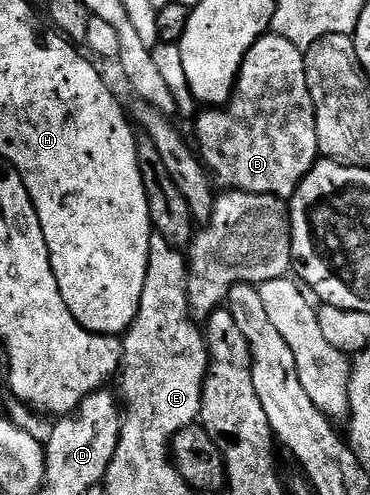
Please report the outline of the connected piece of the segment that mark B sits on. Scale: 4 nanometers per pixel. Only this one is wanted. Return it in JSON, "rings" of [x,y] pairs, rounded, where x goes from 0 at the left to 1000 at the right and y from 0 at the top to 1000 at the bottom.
{"rings":[[[722,65],[670,103],[616,210],[538,226],[532,248],[543,323],[592,376],[646,390],[792,398],[816,358],[865,317],[819,101]]]}

